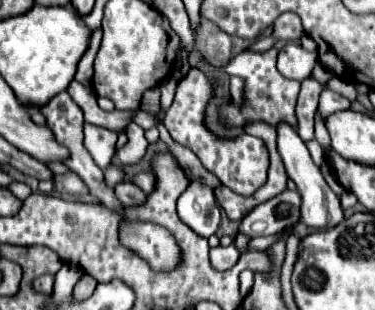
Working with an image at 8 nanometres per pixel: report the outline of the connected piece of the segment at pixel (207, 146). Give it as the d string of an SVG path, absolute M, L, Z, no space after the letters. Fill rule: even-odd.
M191 68L189 74L177 84L175 100L165 116L165 128L169 130L173 140L191 148L205 166L205 170L215 174L223 186L231 188L241 196L251 196L267 180L269 150L265 142L249 134L241 134L237 138L217 138L213 132L209 132L205 126L205 108L211 98L213 98L213 82L203 72Z

